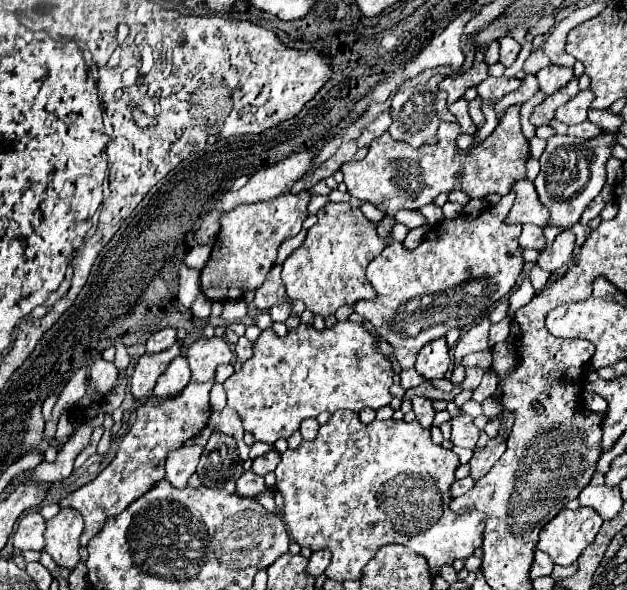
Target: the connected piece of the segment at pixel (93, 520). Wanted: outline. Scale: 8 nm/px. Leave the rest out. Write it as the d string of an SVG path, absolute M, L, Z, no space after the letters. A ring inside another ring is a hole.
M210 337L198 339L186 351L186 361L192 369L192 377L180 395L172 399L148 399L144 405L136 409L136 421L132 423L130 431L122 437L118 445L116 457L112 463L90 483L68 493L60 499L60 507L74 507L84 517L84 531L80 537L80 545L88 545L88 541L102 531L104 523L112 515L120 515L132 501L142 497L156 481L164 479L164 461L166 455L184 445L184 441L196 437L208 423L210 417L210 403L208 391L214 385L216 367L222 363L230 363L234 353L224 337Z

